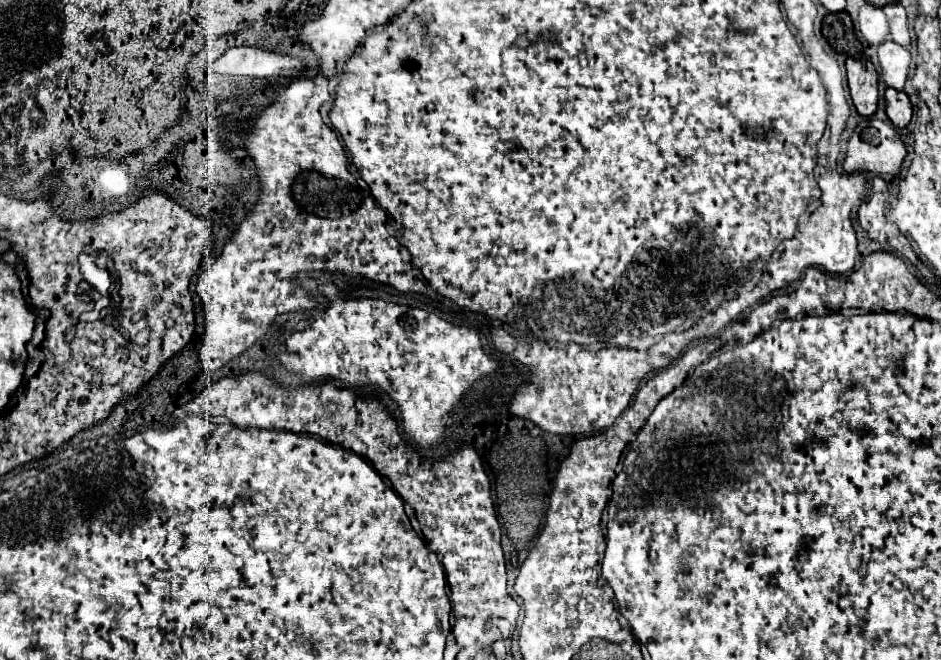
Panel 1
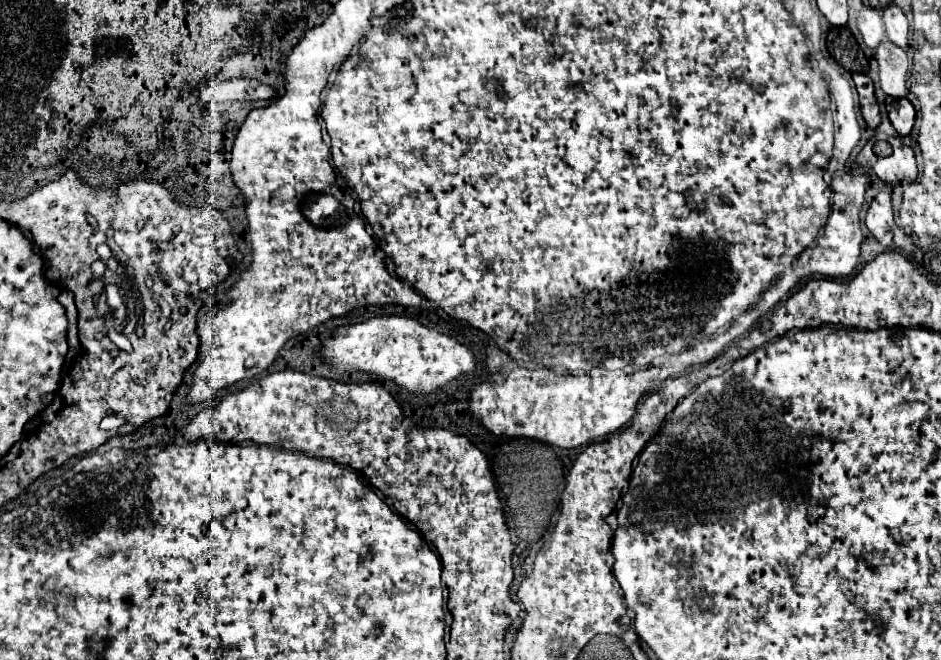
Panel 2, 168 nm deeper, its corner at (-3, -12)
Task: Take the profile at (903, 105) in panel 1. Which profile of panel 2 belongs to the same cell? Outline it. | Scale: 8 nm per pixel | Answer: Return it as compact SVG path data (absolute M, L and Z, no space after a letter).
M887 98L887 112L899 136L907 136L915 124L915 108L907 98Z

